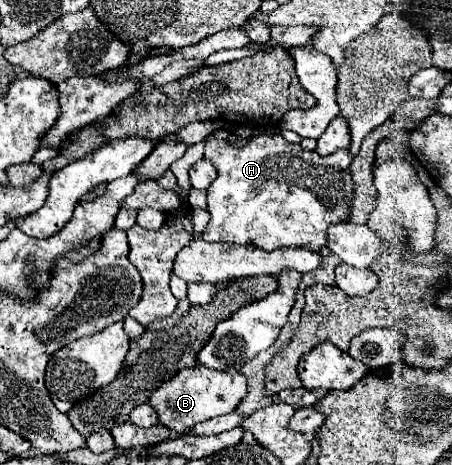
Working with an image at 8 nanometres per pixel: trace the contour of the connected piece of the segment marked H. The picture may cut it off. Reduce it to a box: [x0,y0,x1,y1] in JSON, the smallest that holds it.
[202,133,354,251]

